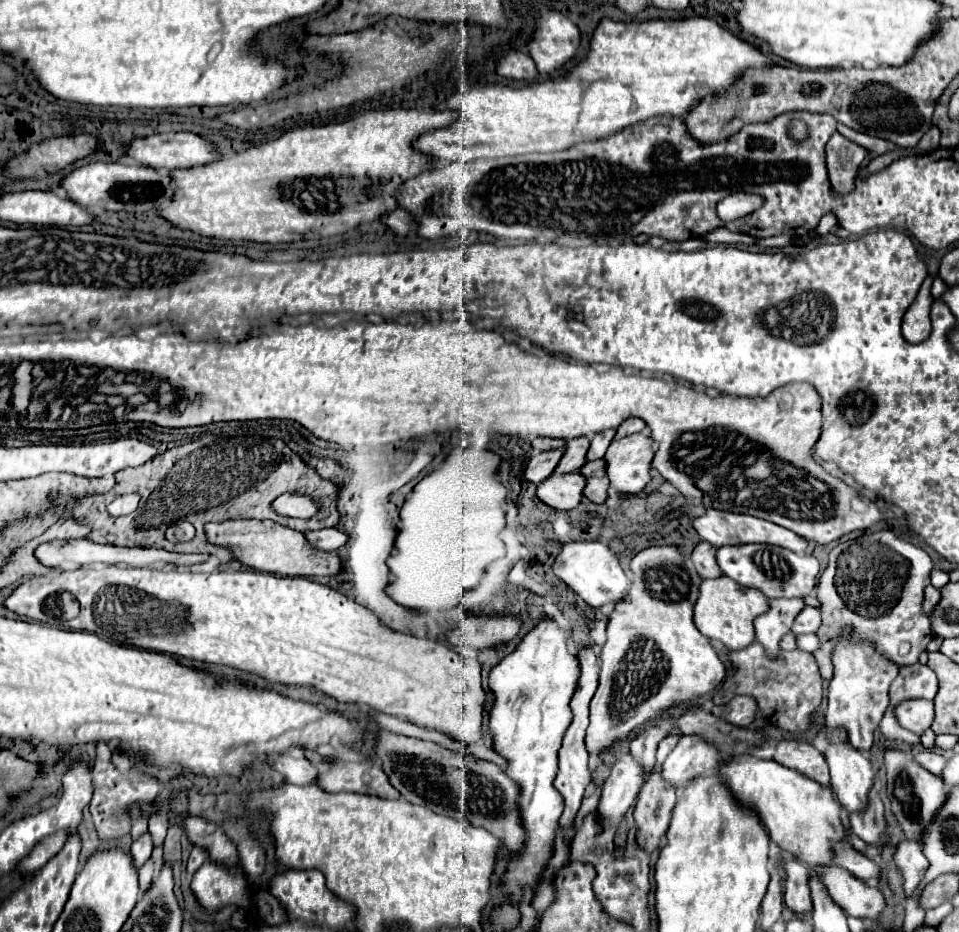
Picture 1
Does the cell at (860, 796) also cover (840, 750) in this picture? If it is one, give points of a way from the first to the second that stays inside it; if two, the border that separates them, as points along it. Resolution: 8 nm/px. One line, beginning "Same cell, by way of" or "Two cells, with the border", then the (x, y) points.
Same cell, by way of (857, 781), (847, 769)

